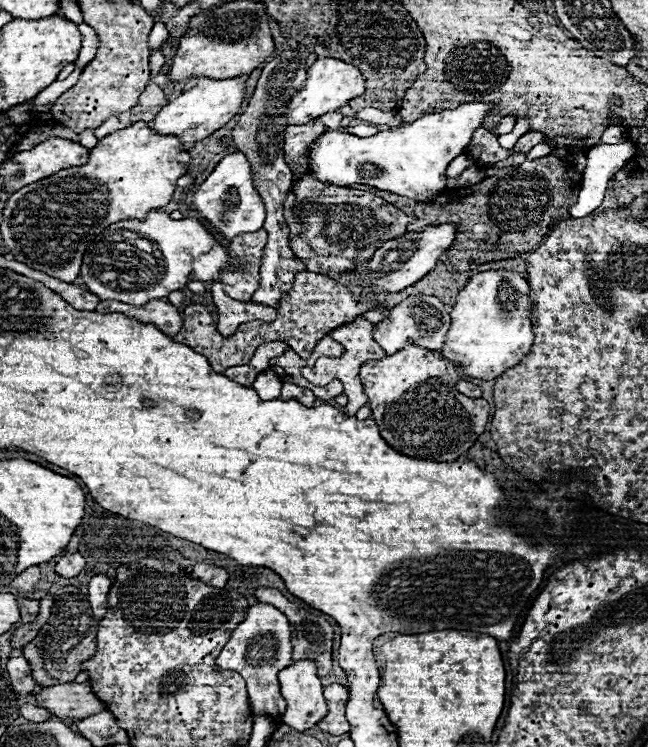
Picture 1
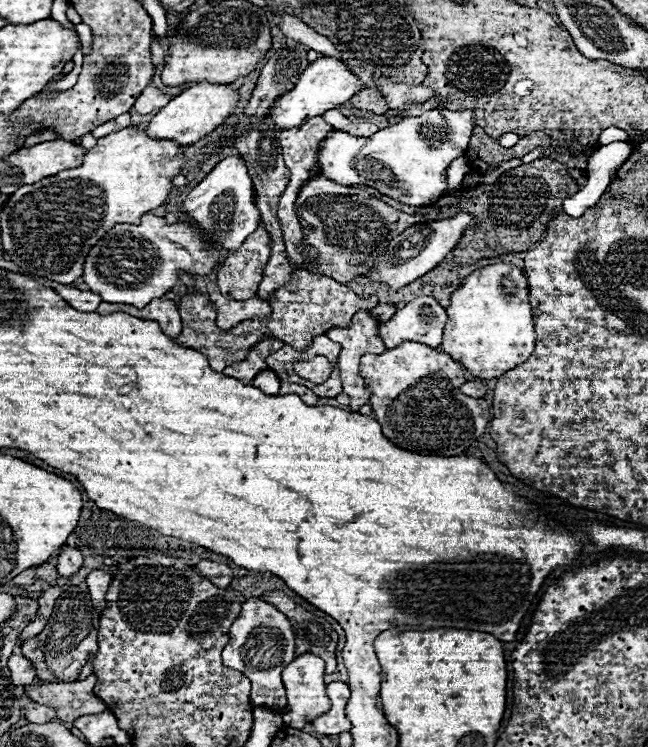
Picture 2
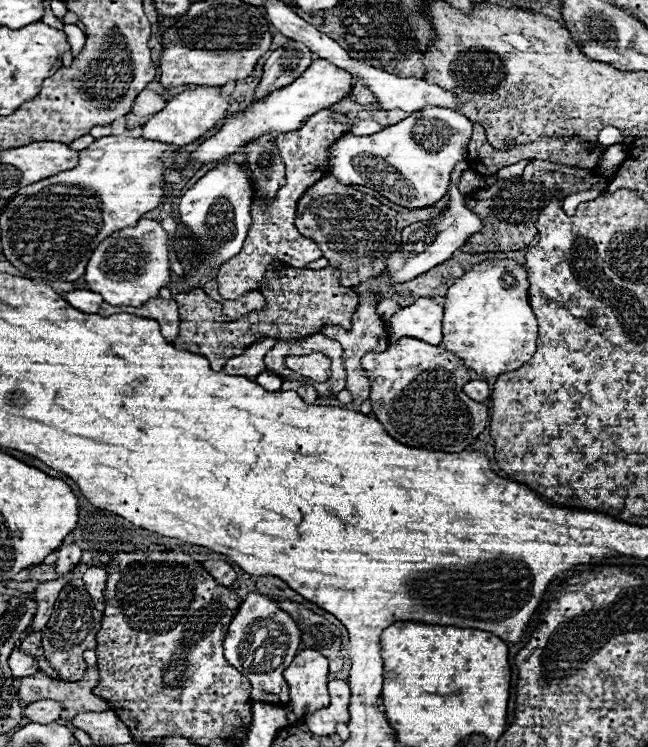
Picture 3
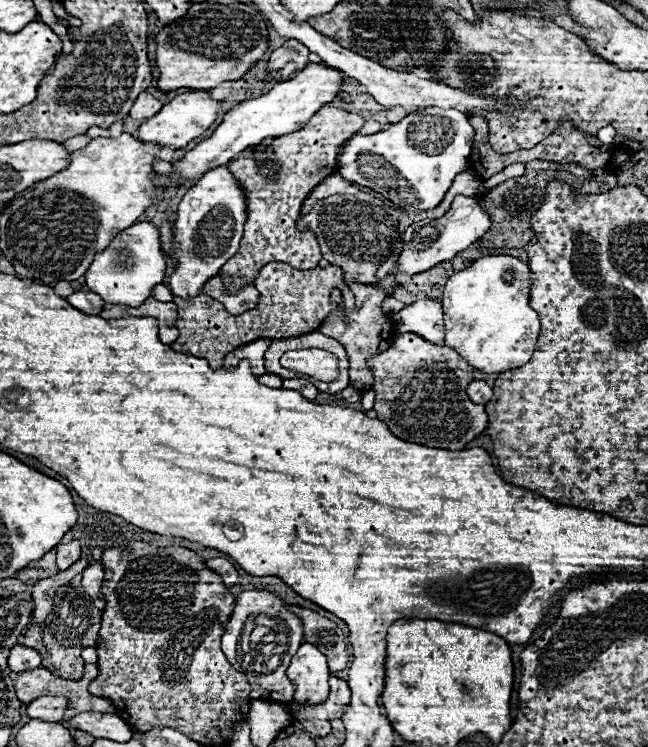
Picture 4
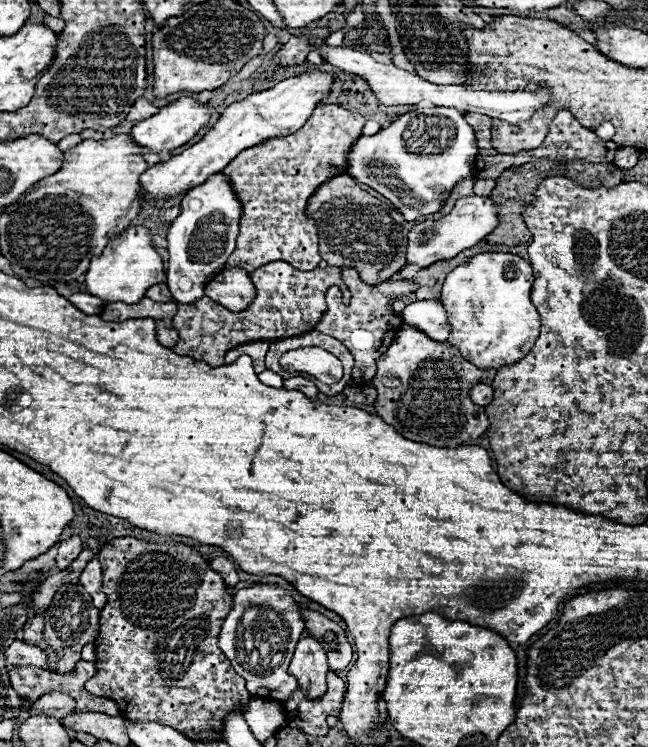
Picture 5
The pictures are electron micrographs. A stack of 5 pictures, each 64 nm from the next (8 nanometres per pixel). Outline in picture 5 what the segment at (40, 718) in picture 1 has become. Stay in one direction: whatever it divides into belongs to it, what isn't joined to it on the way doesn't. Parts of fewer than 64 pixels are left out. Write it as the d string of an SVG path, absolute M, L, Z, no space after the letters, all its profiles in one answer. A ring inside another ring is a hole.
M50 692L50 694L40 696L32 704L32 710L30 710L30 714L48 714L58 720L62 720L64 716L68 716L72 712L74 712L74 698L70 698L68 694L62 694L62 692Z

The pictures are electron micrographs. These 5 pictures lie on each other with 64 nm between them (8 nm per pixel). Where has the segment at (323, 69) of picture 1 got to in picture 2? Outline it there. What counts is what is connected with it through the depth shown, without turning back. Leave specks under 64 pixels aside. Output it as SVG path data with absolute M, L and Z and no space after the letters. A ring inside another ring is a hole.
M318 58L314 60L306 72L300 76L300 80L296 82L296 86L282 94L282 98L278 98L274 102L274 106L270 108L270 118L274 122L274 126L278 126L280 130L290 130L294 126L300 126L304 122L308 122L314 116L324 114L326 110L338 108L340 104L348 102L358 90L362 88L362 82L356 74L352 74L340 60L336 58Z

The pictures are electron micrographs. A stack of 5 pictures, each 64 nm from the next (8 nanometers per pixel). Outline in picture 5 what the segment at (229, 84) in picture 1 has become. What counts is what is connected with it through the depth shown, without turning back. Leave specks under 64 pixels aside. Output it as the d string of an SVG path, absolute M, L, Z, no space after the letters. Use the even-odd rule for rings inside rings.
M180 98L164 108L160 108L158 114L138 122L132 132L130 132L130 138L142 146L142 148L148 148L150 152L154 154L160 154L162 150L174 150L174 148L180 148L182 144L186 144L202 126L206 126L210 120L210 112L208 112L208 106L206 104L200 104L192 98Z

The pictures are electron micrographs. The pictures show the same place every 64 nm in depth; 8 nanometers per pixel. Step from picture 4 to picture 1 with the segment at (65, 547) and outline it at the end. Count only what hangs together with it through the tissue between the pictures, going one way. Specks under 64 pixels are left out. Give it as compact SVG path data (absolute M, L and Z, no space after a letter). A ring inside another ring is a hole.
M74 552L74 554L64 554L62 558L60 558L60 562L56 564L56 574L60 574L62 578L74 578L74 576L78 576L82 570L84 570L84 558L78 554L78 552Z

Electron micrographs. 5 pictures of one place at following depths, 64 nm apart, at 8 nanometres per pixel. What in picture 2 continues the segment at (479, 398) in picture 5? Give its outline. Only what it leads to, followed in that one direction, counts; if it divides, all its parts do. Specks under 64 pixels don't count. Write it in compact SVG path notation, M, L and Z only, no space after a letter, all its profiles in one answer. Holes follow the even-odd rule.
M466 382L460 390L462 390L462 394L468 394L472 398L484 398L486 384L484 382Z

